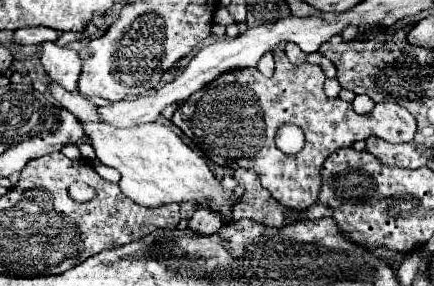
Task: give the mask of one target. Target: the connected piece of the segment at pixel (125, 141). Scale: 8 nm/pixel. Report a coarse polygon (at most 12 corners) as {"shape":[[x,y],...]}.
{"shape":[[49,91],[85,125],[97,159],[151,209],[193,201],[233,221],[235,191],[171,127],[101,123],[95,105]]}

